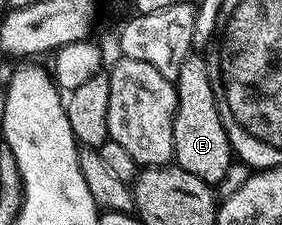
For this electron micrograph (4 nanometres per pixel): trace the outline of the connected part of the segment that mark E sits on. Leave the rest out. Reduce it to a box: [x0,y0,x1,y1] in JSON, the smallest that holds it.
[172,56,234,187]

